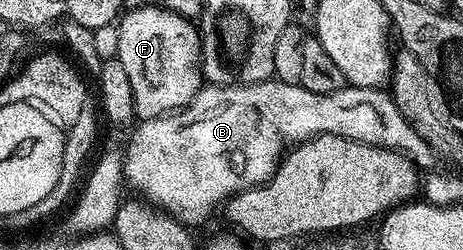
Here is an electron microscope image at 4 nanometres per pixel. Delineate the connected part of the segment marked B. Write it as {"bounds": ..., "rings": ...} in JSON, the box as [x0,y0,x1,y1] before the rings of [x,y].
{"bounds":[123,80,439,228],"rings":[[[276,80],[251,86],[209,84],[198,90],[185,109],[164,114],[161,118],[142,121],[140,125],[132,131],[134,134],[129,147],[124,147],[123,150],[128,181],[135,182],[147,193],[144,195],[155,199],[162,209],[169,210],[178,222],[184,222],[190,228],[196,228],[217,204],[219,206],[241,191],[267,182],[280,166],[290,144],[304,142],[306,138],[316,138],[318,134],[334,134],[357,143],[397,150],[423,172],[436,169],[436,164],[439,163],[438,154],[406,120],[392,95],[378,87],[363,89],[346,84],[342,90],[331,94],[316,94],[307,92],[307,88],[302,86],[292,86]]]}

